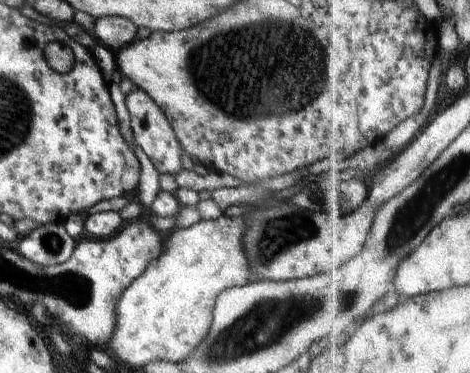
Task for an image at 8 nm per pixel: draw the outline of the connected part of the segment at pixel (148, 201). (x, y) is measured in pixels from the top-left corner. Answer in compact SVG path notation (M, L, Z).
M134 143L134 154L140 163L140 181L136 185L136 202L148 211L152 203L156 200L159 190L159 174L156 167L152 165L152 161L148 159L148 155L138 147L138 143Z

